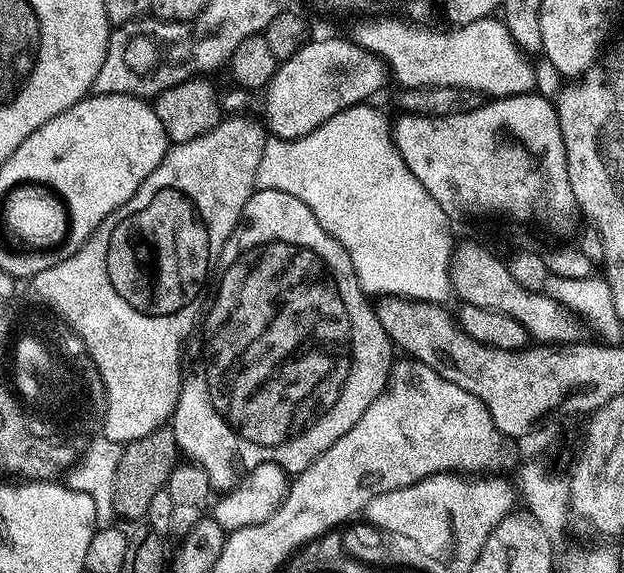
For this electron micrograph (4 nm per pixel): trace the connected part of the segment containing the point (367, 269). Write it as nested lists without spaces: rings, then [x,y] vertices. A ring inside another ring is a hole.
[[[371,104],[350,106],[347,110],[337,112],[337,116],[325,120],[325,124],[321,124],[316,130],[300,138],[268,137],[261,152],[261,164],[257,164],[255,185],[261,190],[279,189],[281,192],[289,192],[290,195],[297,196],[298,200],[307,204],[310,212],[317,216],[317,224],[321,224],[321,228],[325,228],[325,232],[329,232],[329,236],[336,238],[345,248],[345,252],[349,252],[349,260],[353,260],[353,268],[355,275],[359,277],[359,285],[370,295],[399,295],[405,298],[415,298],[417,301],[433,301],[440,304],[447,302],[447,294],[449,298],[452,293],[451,278],[448,276],[447,267],[451,263],[453,253],[451,230],[447,227],[449,216],[443,211],[441,204],[437,204],[437,200],[433,200],[433,196],[425,192],[421,180],[417,180],[417,176],[409,172],[405,160],[401,160],[399,150],[395,147],[392,123],[389,118],[387,122],[386,116],[381,111],[374,110]]]

